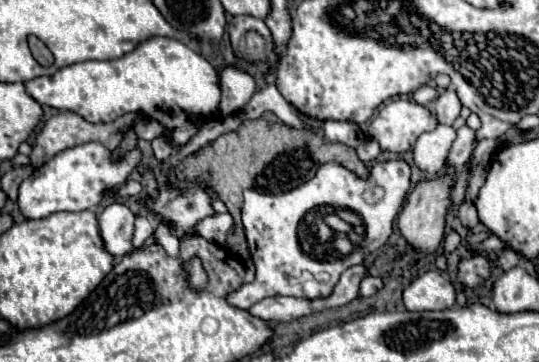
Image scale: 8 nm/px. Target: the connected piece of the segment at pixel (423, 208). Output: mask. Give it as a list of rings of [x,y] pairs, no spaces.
[[[440,174],[436,178],[430,180],[420,180],[414,190],[410,192],[410,196],[406,198],[406,204],[398,216],[398,228],[402,232],[402,236],[418,250],[422,252],[436,252],[438,246],[442,244],[444,238],[444,230],[446,230],[446,216],[452,204],[452,190],[454,190],[456,178],[450,174]]]

